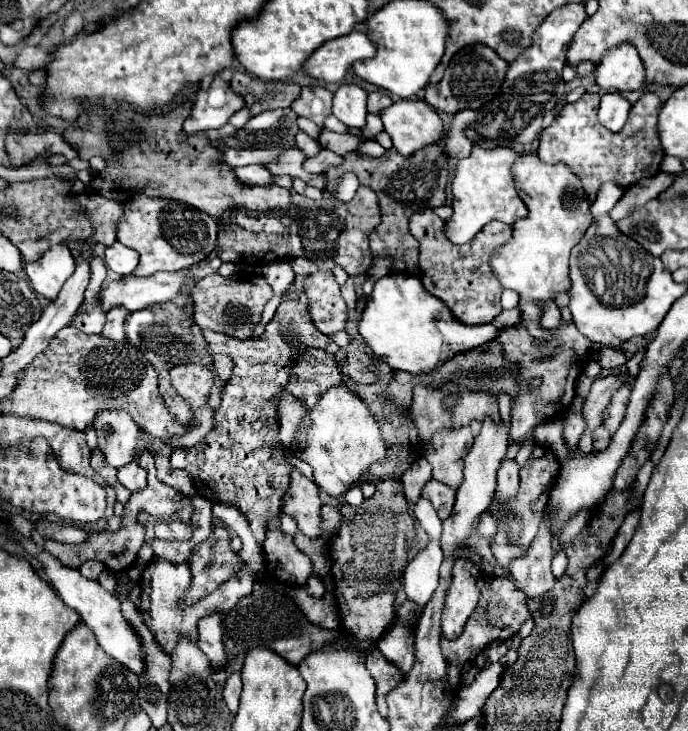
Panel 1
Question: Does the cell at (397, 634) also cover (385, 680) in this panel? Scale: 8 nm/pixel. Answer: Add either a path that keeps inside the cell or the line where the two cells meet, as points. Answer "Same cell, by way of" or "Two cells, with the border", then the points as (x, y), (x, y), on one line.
Two cells, with the border (375, 646), (378, 646), (378, 649), (405, 674)

